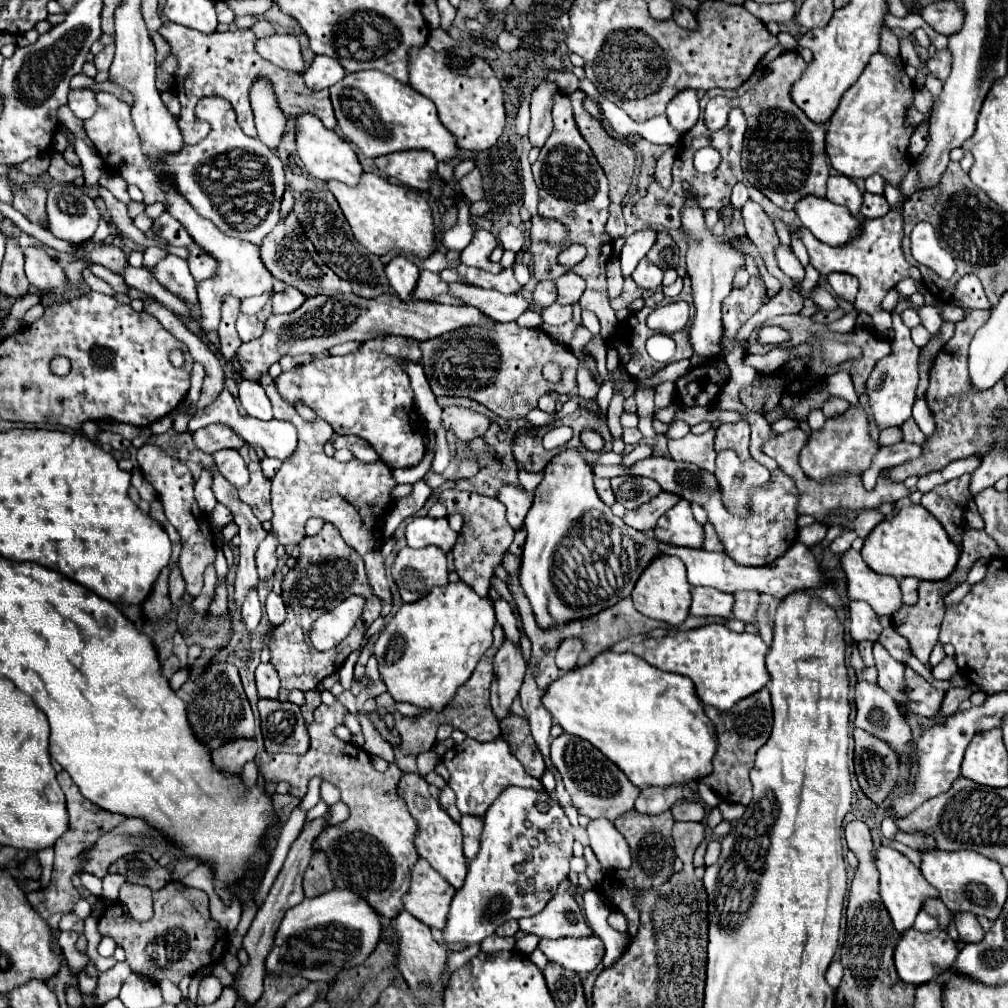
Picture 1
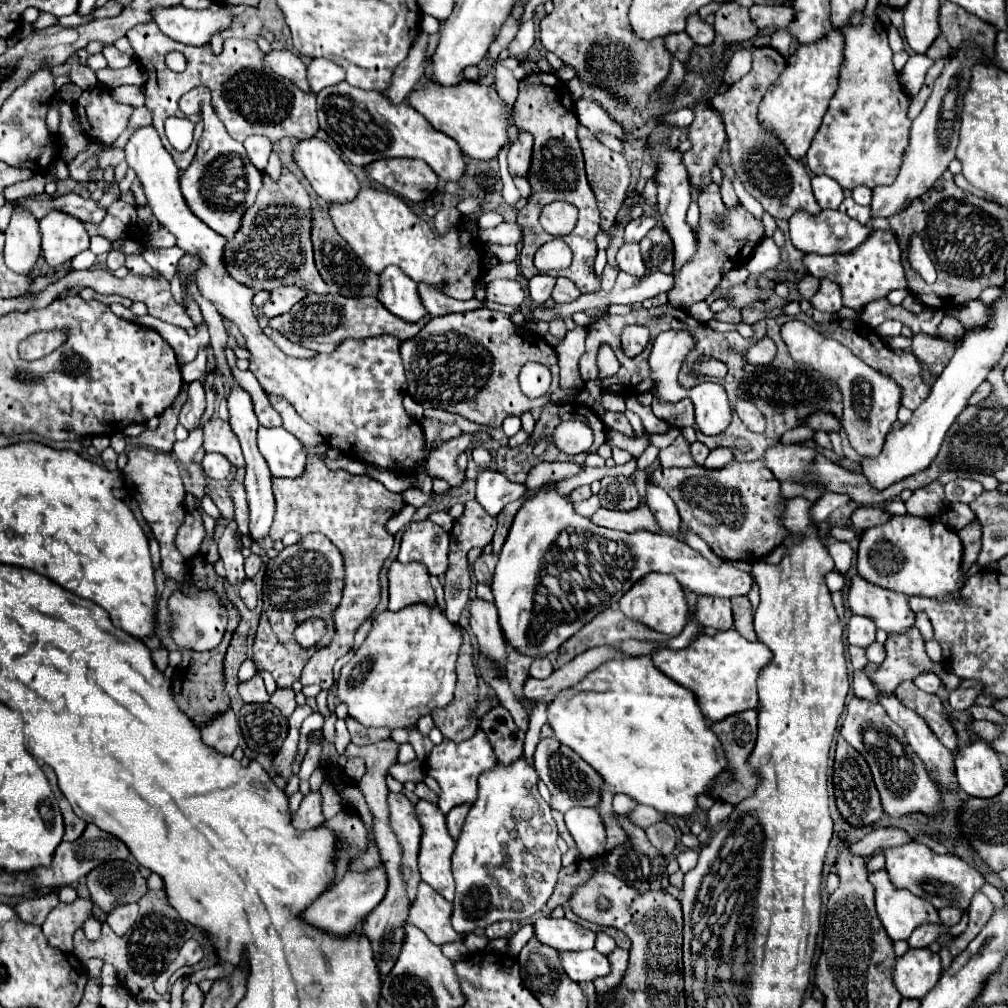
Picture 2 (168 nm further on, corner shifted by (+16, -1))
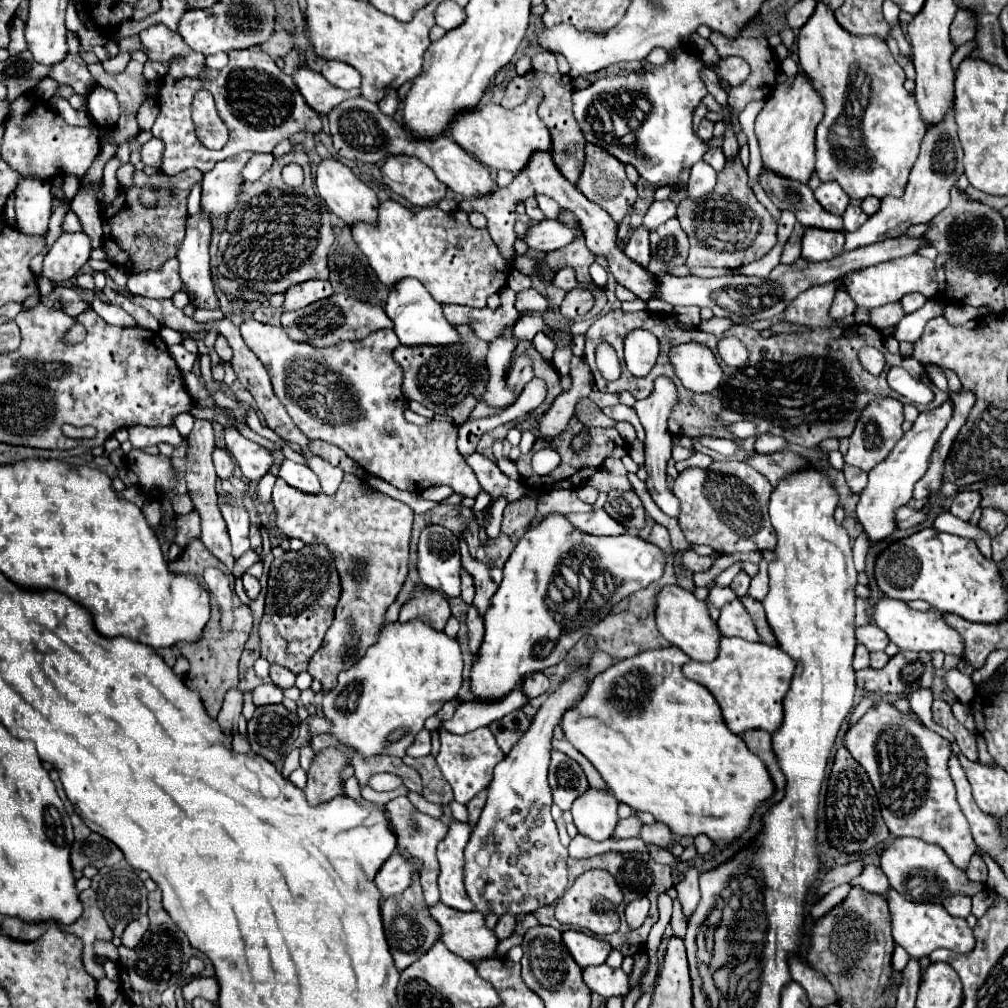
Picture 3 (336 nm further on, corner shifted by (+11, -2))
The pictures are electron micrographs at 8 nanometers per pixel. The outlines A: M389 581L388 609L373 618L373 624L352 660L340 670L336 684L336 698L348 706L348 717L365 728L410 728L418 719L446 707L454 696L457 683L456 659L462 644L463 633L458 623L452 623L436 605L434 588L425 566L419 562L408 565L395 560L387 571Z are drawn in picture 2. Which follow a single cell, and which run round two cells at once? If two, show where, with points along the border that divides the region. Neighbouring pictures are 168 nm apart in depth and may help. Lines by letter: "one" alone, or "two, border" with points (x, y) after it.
A: two, border (435, 605), (412, 604), (397, 611), (387, 610)

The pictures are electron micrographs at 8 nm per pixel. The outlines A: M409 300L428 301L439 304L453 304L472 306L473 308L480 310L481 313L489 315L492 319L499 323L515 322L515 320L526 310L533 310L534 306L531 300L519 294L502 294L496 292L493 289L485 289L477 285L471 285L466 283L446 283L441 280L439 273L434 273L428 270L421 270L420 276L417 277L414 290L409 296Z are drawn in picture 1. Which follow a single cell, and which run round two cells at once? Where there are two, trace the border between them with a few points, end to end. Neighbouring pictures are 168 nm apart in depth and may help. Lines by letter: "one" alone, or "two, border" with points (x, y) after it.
A: two, border (448, 284), (448, 291), (461, 303)

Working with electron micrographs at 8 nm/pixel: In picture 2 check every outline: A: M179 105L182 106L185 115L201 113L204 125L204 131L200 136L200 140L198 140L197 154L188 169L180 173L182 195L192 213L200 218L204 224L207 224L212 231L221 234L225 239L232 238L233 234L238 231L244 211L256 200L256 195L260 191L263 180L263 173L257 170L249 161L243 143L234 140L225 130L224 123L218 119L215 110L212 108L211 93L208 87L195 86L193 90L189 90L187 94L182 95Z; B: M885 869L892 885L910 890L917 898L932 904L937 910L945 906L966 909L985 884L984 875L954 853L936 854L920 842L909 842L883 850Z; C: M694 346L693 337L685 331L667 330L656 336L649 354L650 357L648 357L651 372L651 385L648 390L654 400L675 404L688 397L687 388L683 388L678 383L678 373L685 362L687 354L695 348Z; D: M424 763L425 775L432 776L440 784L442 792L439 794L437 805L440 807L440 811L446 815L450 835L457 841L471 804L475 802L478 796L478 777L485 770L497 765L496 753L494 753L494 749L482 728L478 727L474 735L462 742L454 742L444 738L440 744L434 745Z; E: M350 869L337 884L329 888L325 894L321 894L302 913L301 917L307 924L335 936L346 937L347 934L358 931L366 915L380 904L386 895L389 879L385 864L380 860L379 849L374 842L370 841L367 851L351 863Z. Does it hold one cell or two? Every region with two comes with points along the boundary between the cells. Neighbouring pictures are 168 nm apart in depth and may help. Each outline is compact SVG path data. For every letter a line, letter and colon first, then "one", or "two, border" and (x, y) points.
A: one
B: one
C: one
D: two, border (470, 805), (467, 802), (459, 803), (447, 815)
E: two, border (380, 860), (369, 869), (350, 870)

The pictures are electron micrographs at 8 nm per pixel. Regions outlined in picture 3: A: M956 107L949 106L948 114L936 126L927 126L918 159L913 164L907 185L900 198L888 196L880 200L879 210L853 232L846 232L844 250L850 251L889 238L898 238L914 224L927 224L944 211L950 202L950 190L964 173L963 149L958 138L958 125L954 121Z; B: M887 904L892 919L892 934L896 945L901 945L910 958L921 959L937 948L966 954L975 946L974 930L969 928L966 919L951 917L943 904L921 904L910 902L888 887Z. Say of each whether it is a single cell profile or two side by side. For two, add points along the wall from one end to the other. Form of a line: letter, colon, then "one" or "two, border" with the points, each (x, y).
A: one
B: one

